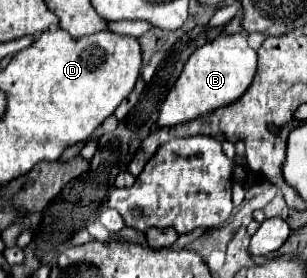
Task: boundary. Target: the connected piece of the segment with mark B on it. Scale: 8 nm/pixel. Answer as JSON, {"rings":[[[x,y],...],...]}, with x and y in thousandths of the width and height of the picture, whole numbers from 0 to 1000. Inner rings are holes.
{"rings":[[[801,119],[717,126],[691,155],[638,176],[606,219],[586,277],[554,313],[508,435],[515,457],[573,457],[625,428],[664,421],[717,385],[736,385],[782,356],[814,313],[834,263],[834,183],[808,162]]]}

